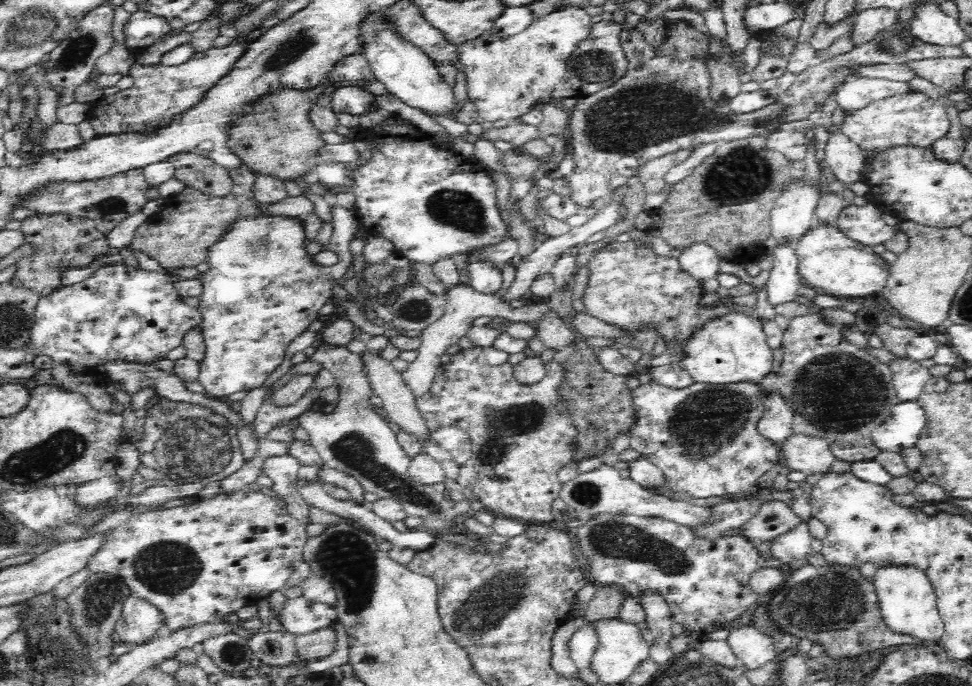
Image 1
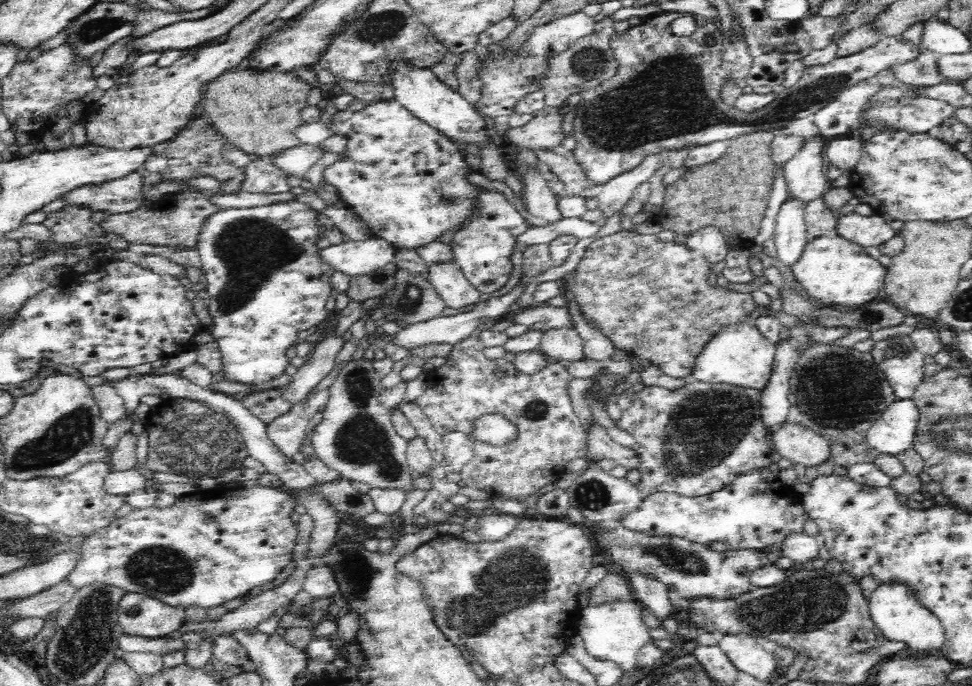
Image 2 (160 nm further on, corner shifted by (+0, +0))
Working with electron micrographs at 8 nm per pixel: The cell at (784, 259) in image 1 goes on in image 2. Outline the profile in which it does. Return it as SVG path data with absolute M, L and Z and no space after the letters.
M787 200L782 204L772 238L776 243L776 259L784 266L792 267L802 257L807 244L807 229L804 221L806 204Z

